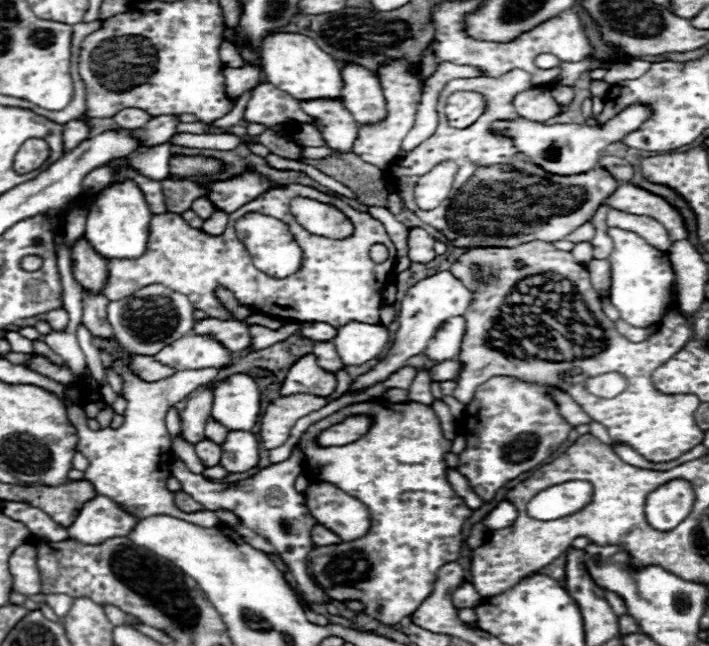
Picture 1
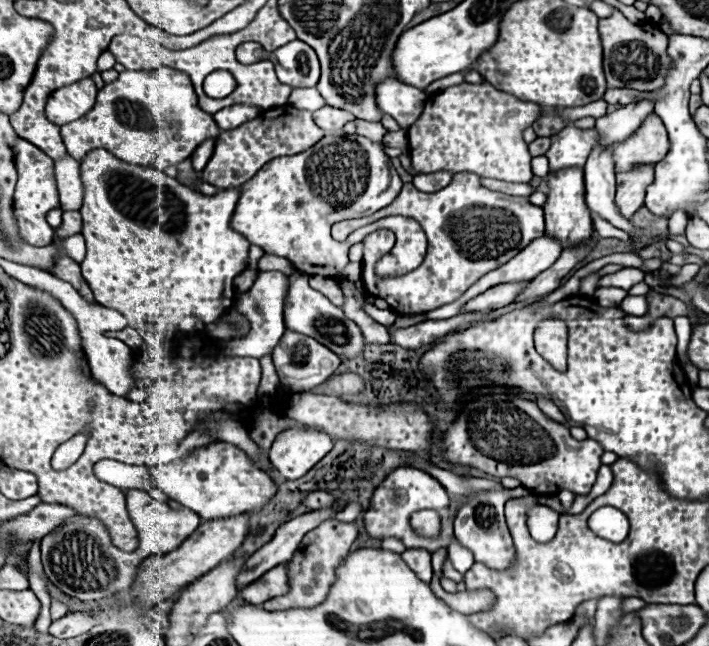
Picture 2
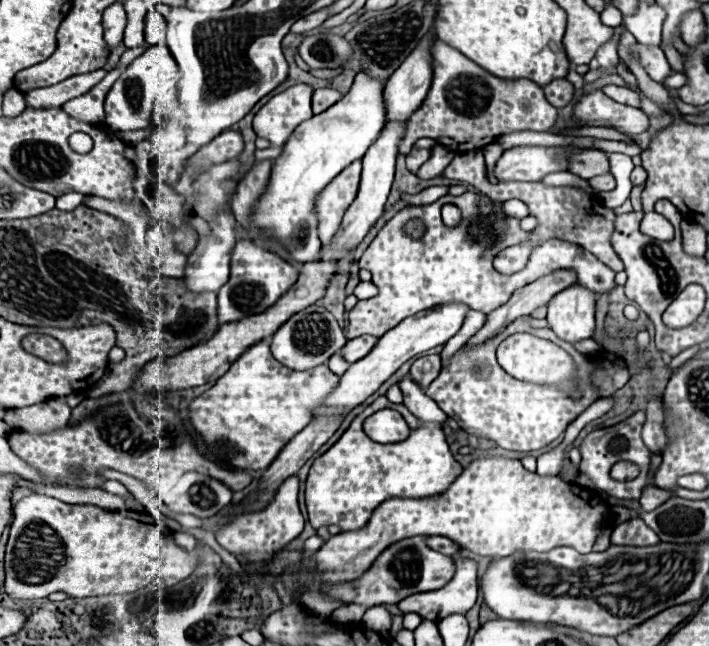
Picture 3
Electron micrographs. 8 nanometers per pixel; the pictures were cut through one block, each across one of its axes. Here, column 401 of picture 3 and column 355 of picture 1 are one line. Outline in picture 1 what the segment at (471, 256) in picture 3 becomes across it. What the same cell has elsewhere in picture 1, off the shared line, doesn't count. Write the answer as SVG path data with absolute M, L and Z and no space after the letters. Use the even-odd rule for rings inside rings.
M290 184L290 186L274 188L262 194L260 198L244 204L238 212L230 216L228 228L222 236L208 236L202 230L190 228L180 214L172 214L172 212L154 214L150 220L150 236L148 236L148 248L144 256L138 260L108 262L110 276L104 286L104 296L108 300L120 300L144 286L162 284L172 288L174 292L186 294L190 302L198 310L204 310L210 318L228 320L230 314L222 308L222 304L214 296L216 286L226 286L228 290L234 292L238 300L242 300L250 308L264 310L264 314L272 314L278 318L292 318L300 322L328 322L334 328L342 328L350 320L358 320L364 324L380 324L378 314L382 308L382 290L384 290L382 276L386 276L388 270L394 266L394 258L396 258L396 248L392 240L388 238L384 226L378 220L374 220L370 214L356 212L340 198L328 196L310 186ZM294 196L308 196L312 200L320 200L322 203L336 206L352 220L354 224L352 236L344 240L330 240L304 230L290 214L290 200ZM248 212L276 216L278 220L290 226L290 232L300 244L302 258L304 258L296 274L280 280L280 278L270 278L268 274L254 268L248 250L238 240L234 230L234 222ZM374 244L384 244L388 248L390 258L384 264L372 262L370 246Z

